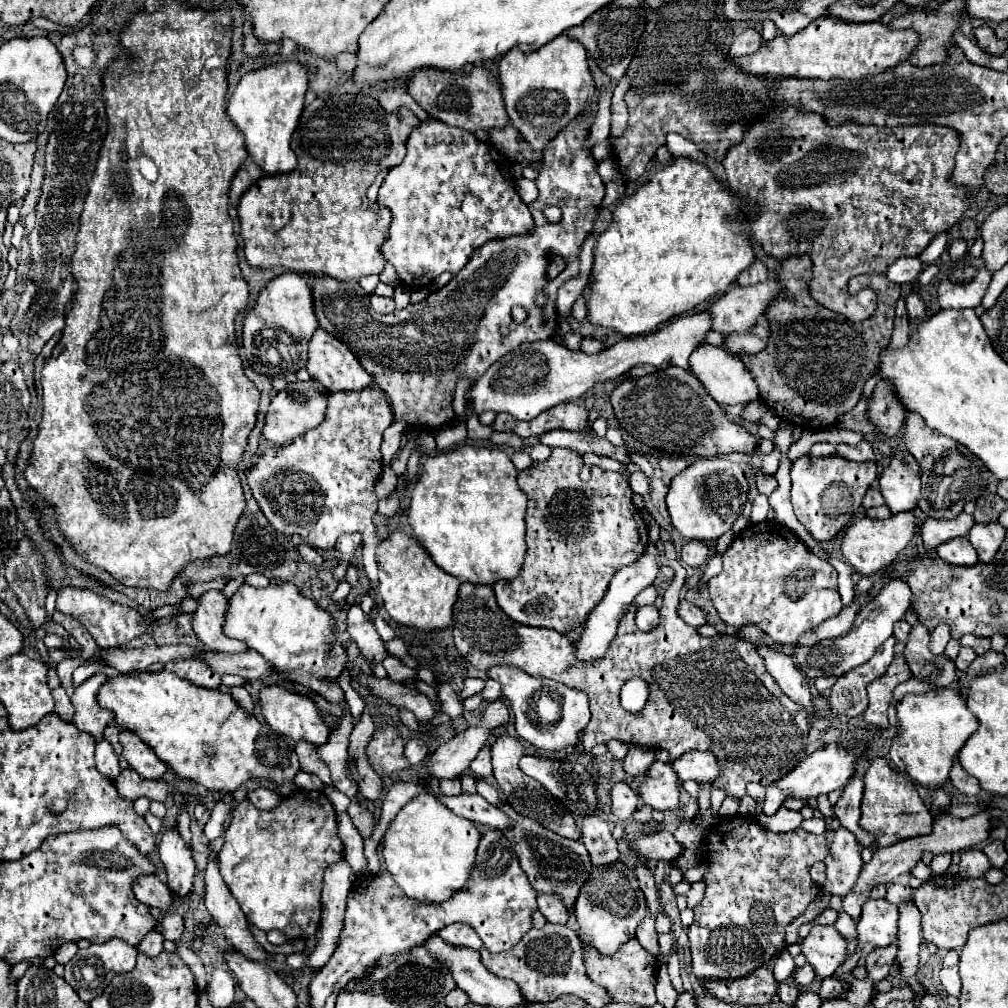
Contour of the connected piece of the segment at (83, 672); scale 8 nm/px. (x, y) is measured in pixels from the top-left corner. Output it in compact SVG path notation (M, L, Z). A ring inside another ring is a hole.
M93 661L79 665L79 667L75 669L75 673L73 673L73 689L75 689L75 685L83 683L85 679L89 679L93 673L103 671L103 667L105 667L105 665L101 665L101 663L93 663Z

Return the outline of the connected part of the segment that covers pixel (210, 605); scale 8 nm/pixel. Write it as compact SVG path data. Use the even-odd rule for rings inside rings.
M207 591L199 599L199 607L193 613L193 631L197 633L205 651L215 653L239 653L247 645L235 639L229 639L223 633L223 621L229 601L221 591Z

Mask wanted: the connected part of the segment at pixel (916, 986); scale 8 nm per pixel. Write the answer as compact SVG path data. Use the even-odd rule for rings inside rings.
M913 903L899 905L899 953L897 959L901 963L903 979L913 987L915 993L921 991L921 983L915 977L915 969L919 963L919 943L921 943L921 915Z

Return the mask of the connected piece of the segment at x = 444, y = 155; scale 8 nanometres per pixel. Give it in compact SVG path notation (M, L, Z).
M427 117L417 125L417 129L413 129L407 141L405 159L387 173L377 197L377 203L381 207L389 207L393 217L389 227L391 237L381 251L405 285L421 289L433 283L423 281L423 277L435 279L443 271L457 275L471 259L473 251L485 241L525 233L533 227L533 217L517 195L513 175L507 173L507 167L509 163L505 165L505 157L499 153L491 155L491 147L481 143L473 133L449 127L433 117Z

